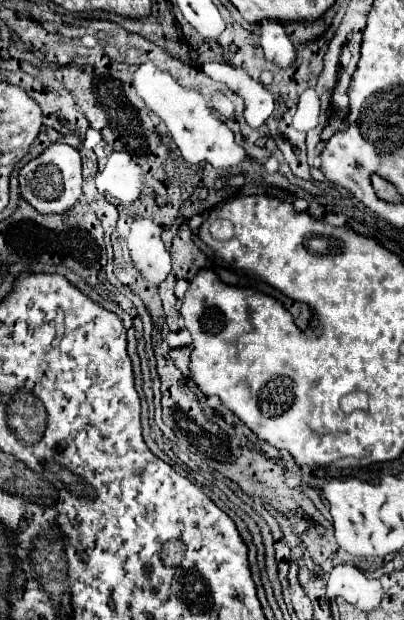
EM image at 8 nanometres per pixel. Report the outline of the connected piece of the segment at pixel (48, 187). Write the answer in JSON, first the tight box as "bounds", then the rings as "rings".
{"bounds":[20,144,82,214],"rings":[[[54,144],[20,170],[20,194],[40,214],[66,214],[82,196],[82,156],[68,144]]]}

